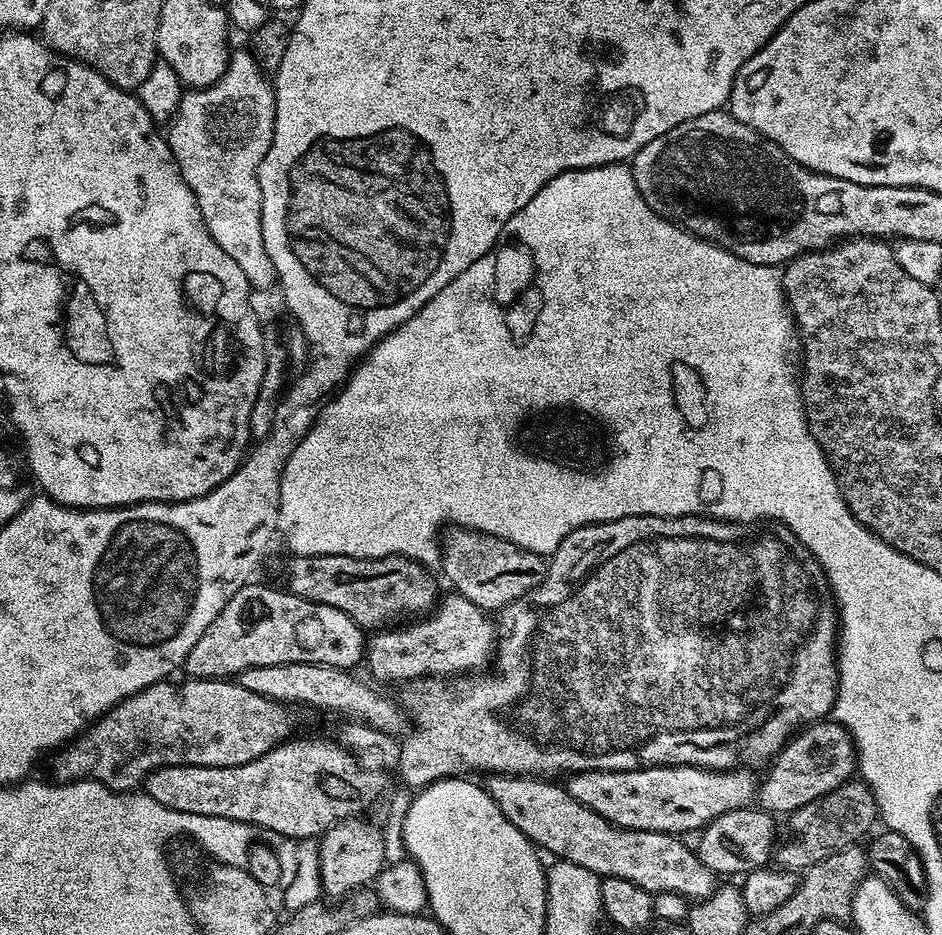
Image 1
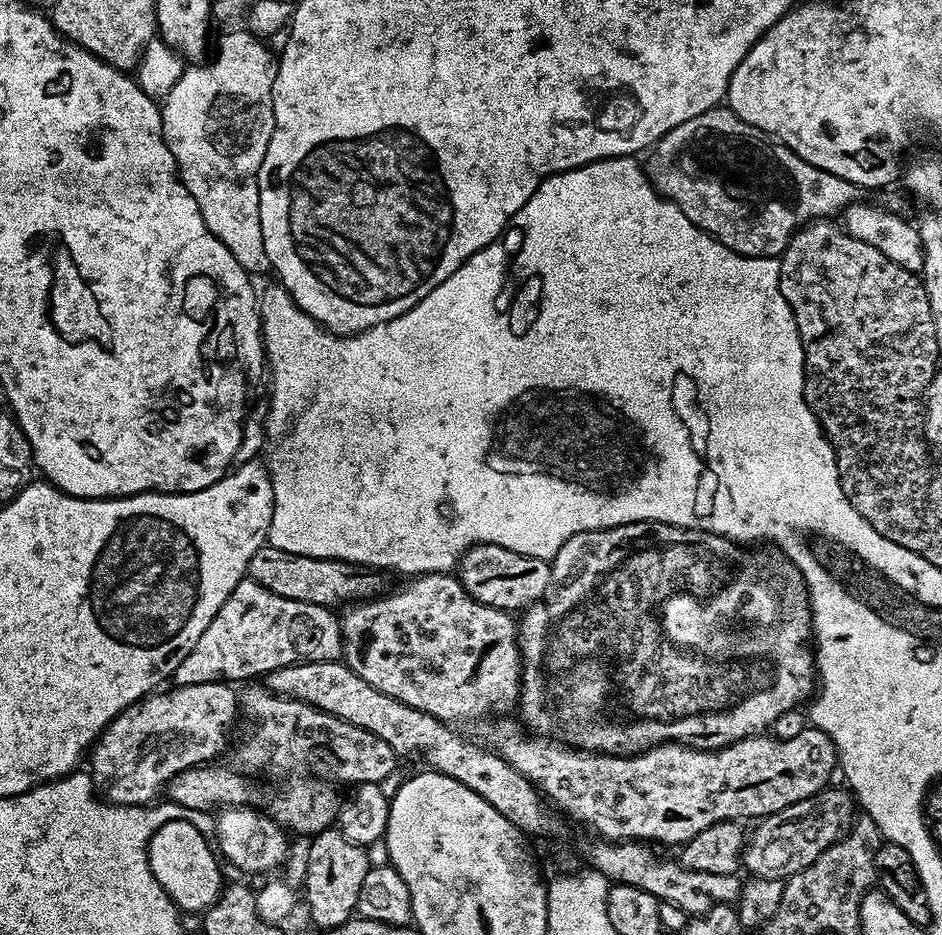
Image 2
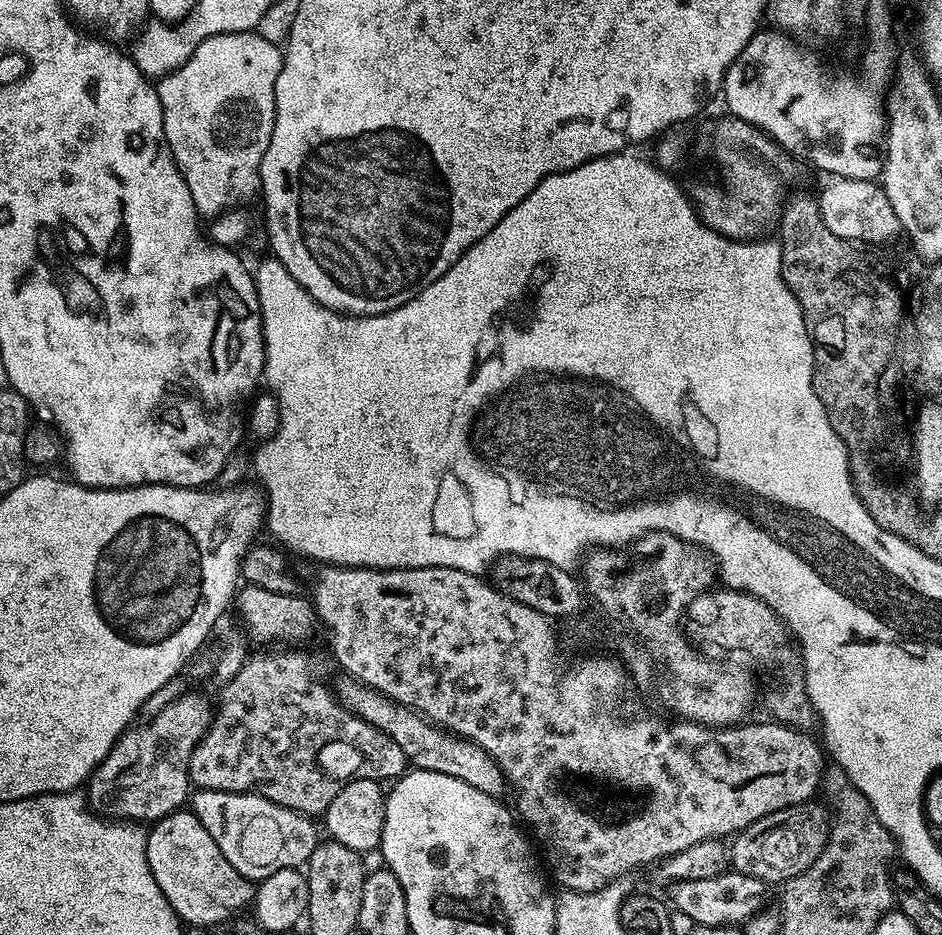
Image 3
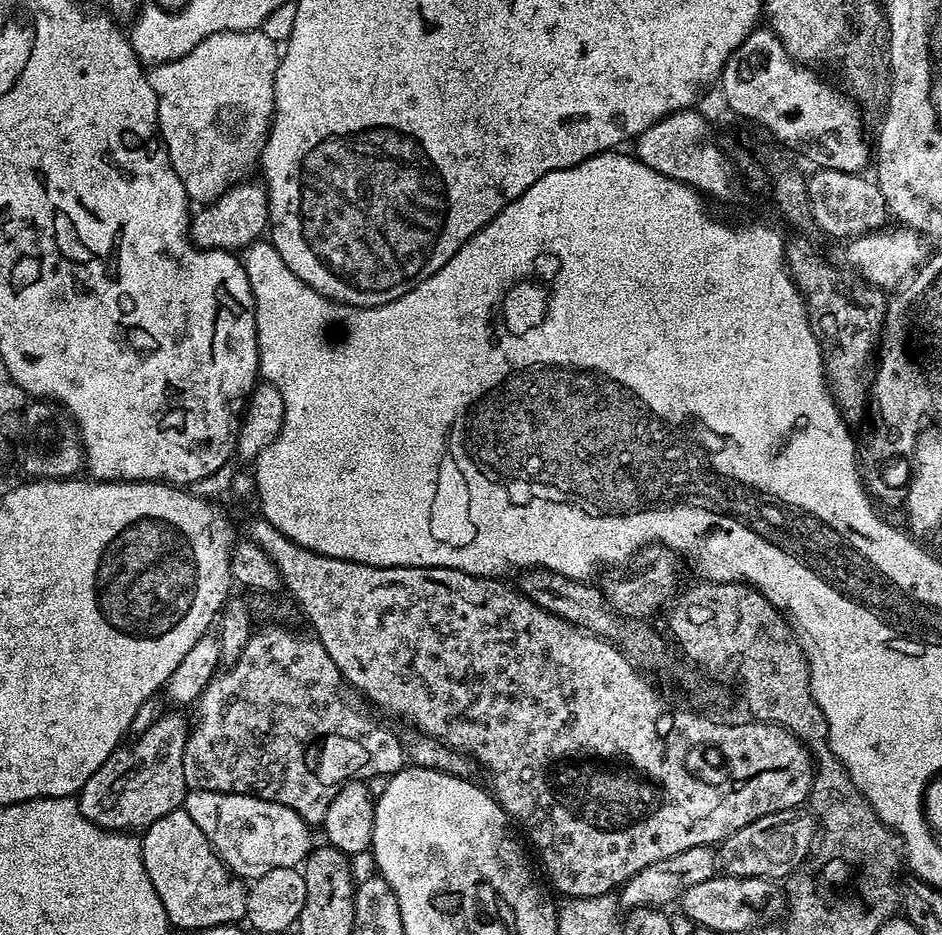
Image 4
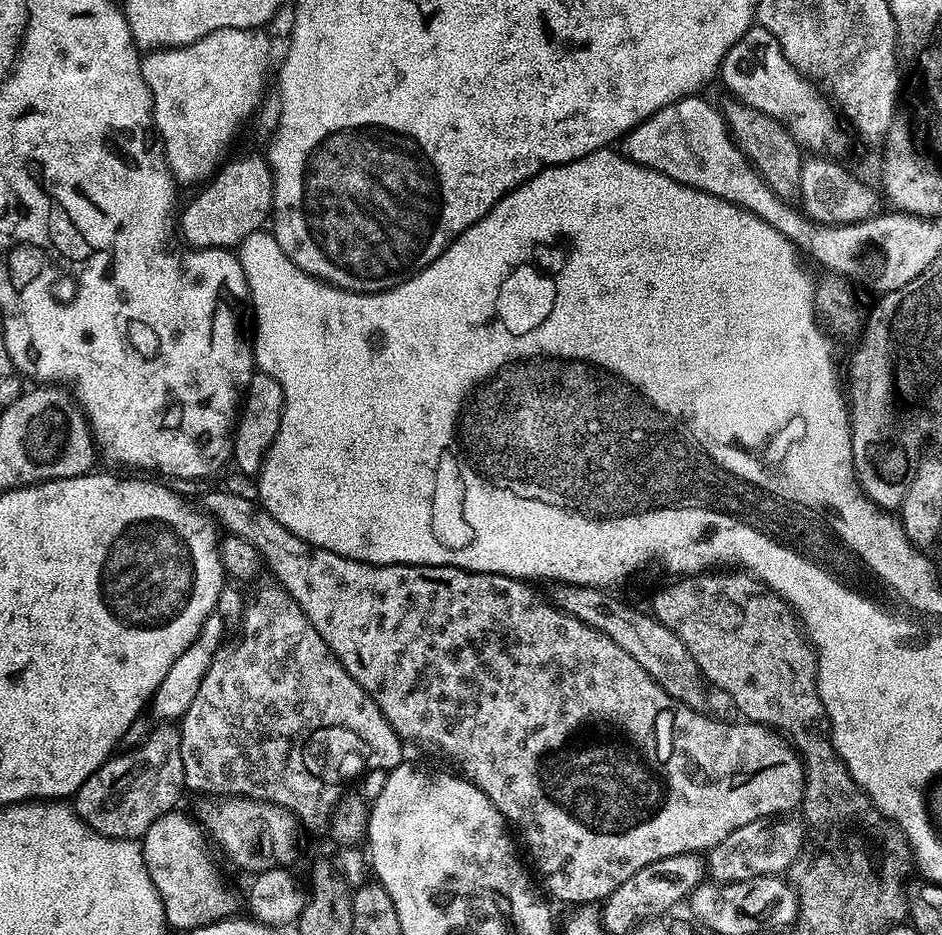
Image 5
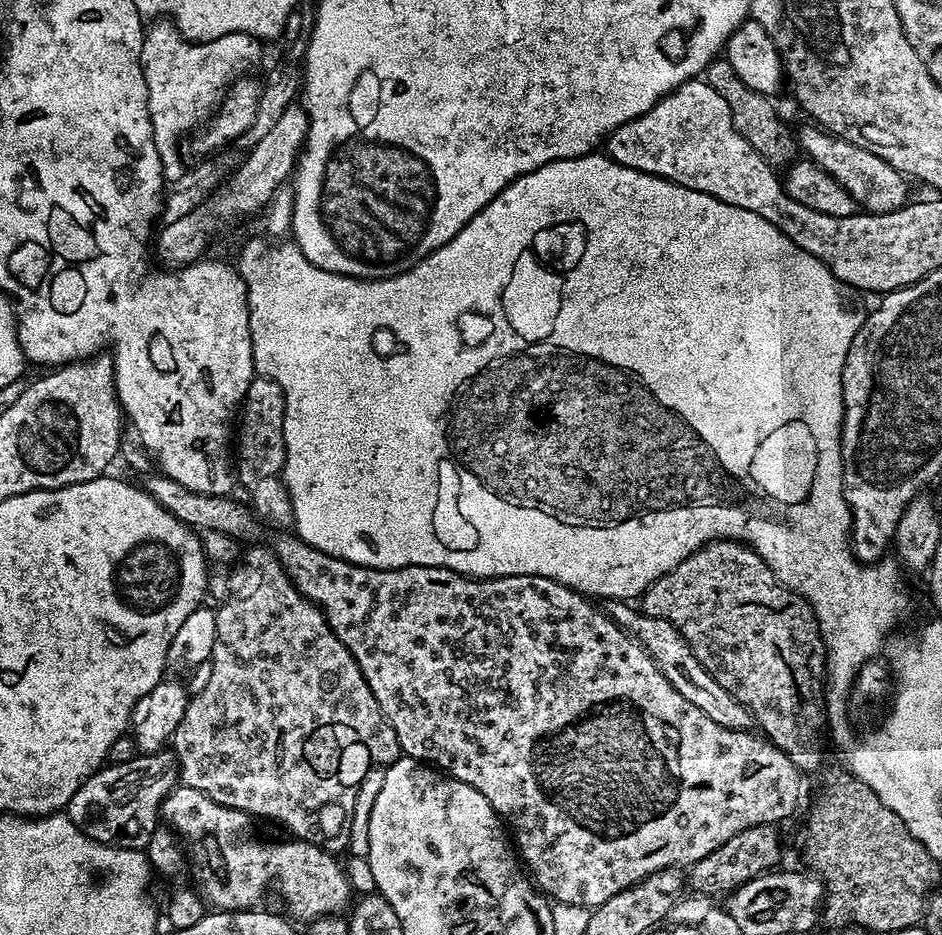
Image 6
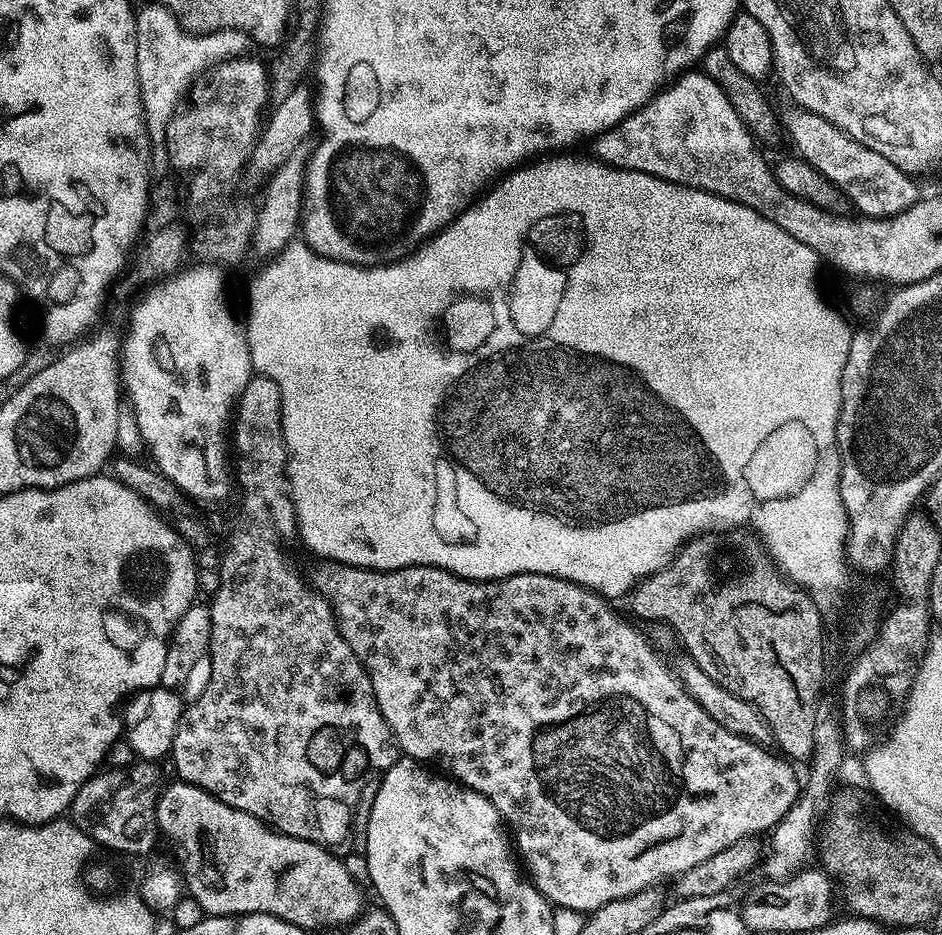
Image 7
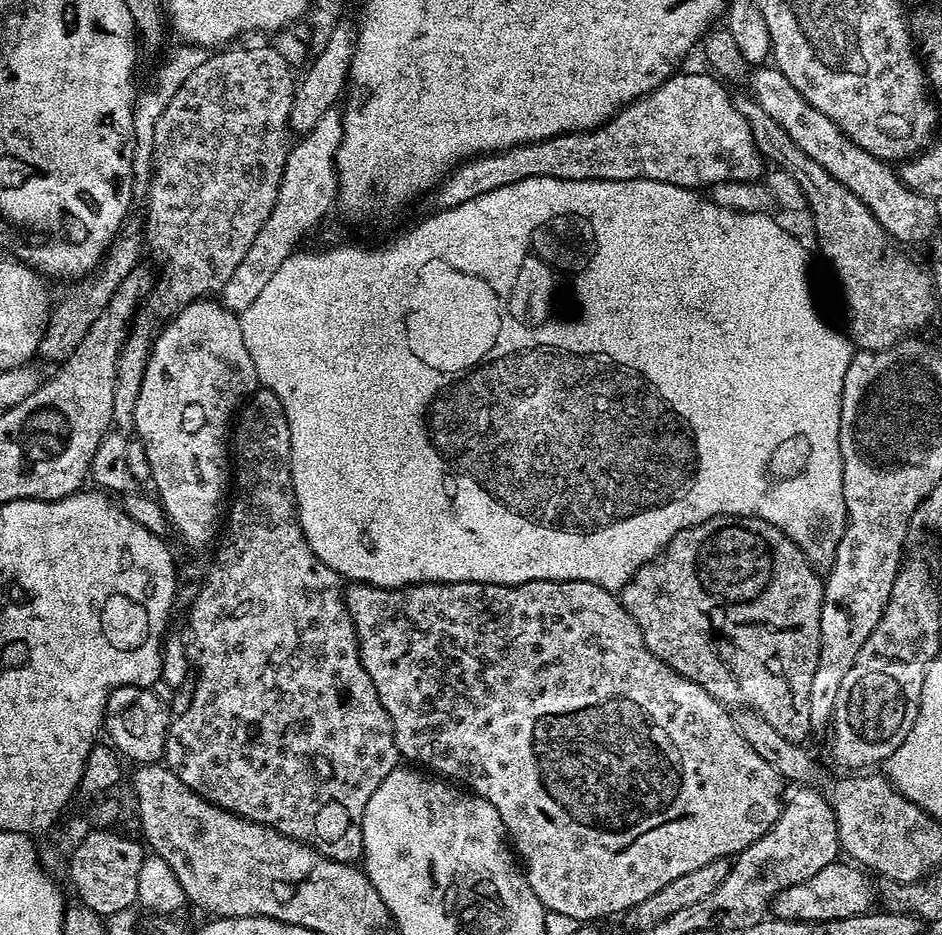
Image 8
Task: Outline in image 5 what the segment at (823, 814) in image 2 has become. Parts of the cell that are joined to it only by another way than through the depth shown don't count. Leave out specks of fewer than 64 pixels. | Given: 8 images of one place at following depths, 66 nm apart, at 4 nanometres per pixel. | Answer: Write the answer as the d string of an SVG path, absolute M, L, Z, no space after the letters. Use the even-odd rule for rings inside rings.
M780 816L776 819L758 819L757 822L750 822L747 826L734 830L734 834L726 834L726 838L718 842L718 846L709 848L706 853L707 879L717 884L733 884L746 878L785 873L785 869L797 858L803 840L806 840L803 823L792 818L794 817Z

